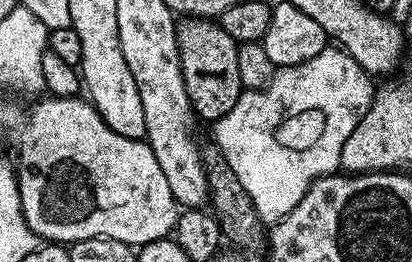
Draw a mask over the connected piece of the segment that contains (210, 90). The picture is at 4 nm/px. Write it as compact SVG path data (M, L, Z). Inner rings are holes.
M184 18L179 21L176 41L192 109L201 121L221 120L230 114L230 110L234 110L234 102L238 102L242 91L238 78L238 45L235 38L226 34L226 30L215 19Z

